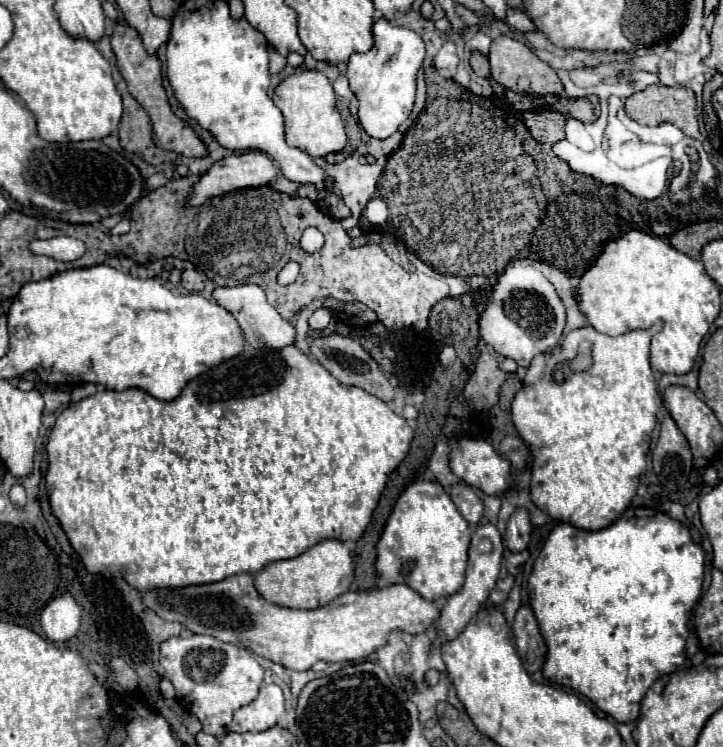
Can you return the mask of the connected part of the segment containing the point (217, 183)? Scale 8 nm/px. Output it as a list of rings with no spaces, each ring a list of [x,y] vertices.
[[[247,151],[241,155],[231,155],[225,157],[223,161],[215,163],[203,177],[201,181],[193,187],[193,195],[189,199],[189,205],[201,205],[203,201],[207,201],[209,197],[215,195],[225,195],[231,191],[241,191],[241,189],[259,189],[259,187],[267,187],[271,185],[271,181],[275,181],[281,175],[281,169],[275,165],[275,161],[263,153],[263,151]]]

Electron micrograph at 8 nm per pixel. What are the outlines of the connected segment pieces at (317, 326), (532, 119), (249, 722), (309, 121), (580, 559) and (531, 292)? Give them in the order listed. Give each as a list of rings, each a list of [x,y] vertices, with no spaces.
[[[317,309],[313,313],[313,317],[309,319],[309,325],[313,331],[323,331],[323,329],[327,329],[329,321],[331,321],[331,311],[329,309]]]
[[[537,109],[523,113],[523,123],[531,131],[533,139],[549,145],[555,145],[557,141],[565,139],[565,121],[567,117],[563,113],[551,109]]]
[[[271,683],[261,685],[259,697],[251,701],[249,705],[235,711],[233,721],[227,725],[229,731],[265,731],[273,725],[277,725],[279,717],[283,715],[283,691]]]
[[[297,69],[293,75],[285,77],[273,95],[273,103],[285,117],[285,141],[291,147],[303,149],[311,157],[325,157],[337,153],[345,147],[347,135],[343,129],[341,115],[335,107],[335,93],[329,79],[317,69]]]
[[[629,507],[619,517],[619,521],[615,521],[613,525],[609,525],[605,529],[599,529],[599,531],[585,531],[585,529],[577,529],[577,527],[567,525],[567,523],[557,525],[551,531],[551,535],[547,537],[539,557],[533,563],[533,571],[529,575],[529,587],[533,589],[531,607],[533,607],[533,613],[537,617],[541,635],[545,637],[545,643],[547,643],[547,659],[545,659],[545,665],[543,665],[545,679],[549,679],[551,683],[571,687],[571,689],[583,693],[601,711],[609,713],[619,723],[637,721],[639,715],[641,715],[641,699],[645,697],[645,693],[649,691],[653,681],[657,681],[657,677],[679,671],[681,665],[685,663],[687,623],[689,623],[689,617],[691,617],[691,613],[693,613],[693,609],[695,609],[695,605],[697,605],[697,601],[703,593],[703,573],[705,573],[705,551],[699,543],[695,543],[691,539],[689,529],[683,527],[679,521],[671,519],[669,515],[665,515],[661,511],[655,511],[651,507]]]
[[[513,259],[507,265],[507,269],[499,275],[495,285],[475,293],[475,301],[483,303],[483,311],[479,315],[479,337],[481,337],[481,341],[487,341],[491,351],[513,359],[519,367],[529,367],[529,363],[531,363],[531,359],[535,355],[551,351],[559,343],[559,339],[563,335],[565,307],[563,307],[555,287],[527,259]]]

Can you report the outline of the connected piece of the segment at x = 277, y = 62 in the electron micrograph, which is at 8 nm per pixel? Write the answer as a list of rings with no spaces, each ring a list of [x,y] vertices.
[[[267,47],[267,49],[269,49],[269,71],[279,73],[285,67],[285,57],[277,53],[273,47]]]

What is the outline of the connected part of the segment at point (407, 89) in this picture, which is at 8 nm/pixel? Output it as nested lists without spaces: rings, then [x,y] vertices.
[[[377,19],[373,23],[375,47],[367,53],[353,53],[347,63],[347,79],[359,101],[359,123],[369,137],[387,139],[405,123],[415,103],[417,71],[425,59],[425,43],[421,37],[401,25]]]

